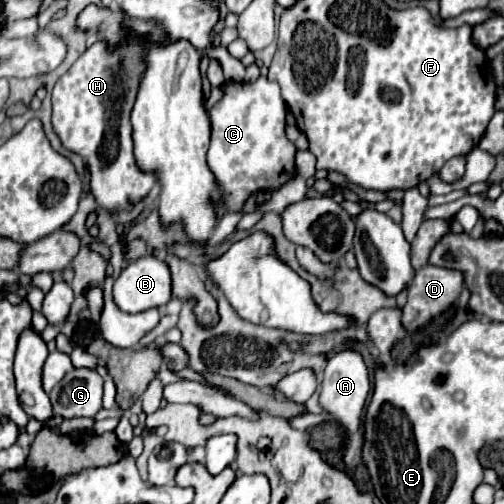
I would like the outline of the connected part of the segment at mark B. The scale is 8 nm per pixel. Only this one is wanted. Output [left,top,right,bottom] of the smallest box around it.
[113,255,169,313]

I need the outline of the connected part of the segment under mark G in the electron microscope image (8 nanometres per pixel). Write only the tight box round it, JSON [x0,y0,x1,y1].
[49,369,103,417]

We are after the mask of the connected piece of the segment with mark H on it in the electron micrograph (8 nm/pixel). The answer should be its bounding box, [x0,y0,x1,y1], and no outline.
[53,19,167,215]

